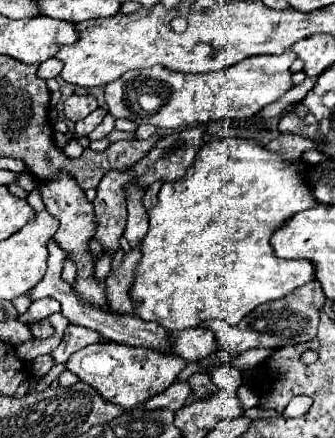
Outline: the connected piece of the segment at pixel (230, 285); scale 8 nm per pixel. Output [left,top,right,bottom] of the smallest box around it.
[130,139,316,331]

